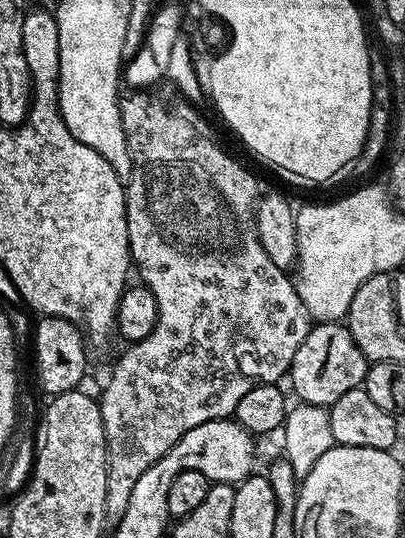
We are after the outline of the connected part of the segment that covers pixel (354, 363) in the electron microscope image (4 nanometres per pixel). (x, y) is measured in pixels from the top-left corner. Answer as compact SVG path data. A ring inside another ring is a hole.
M317 322L312 325L303 338L299 350L295 350L293 365L287 373L287 380L293 383L293 392L298 401L307 404L328 406L335 403L347 390L362 387L370 361L341 322Z

